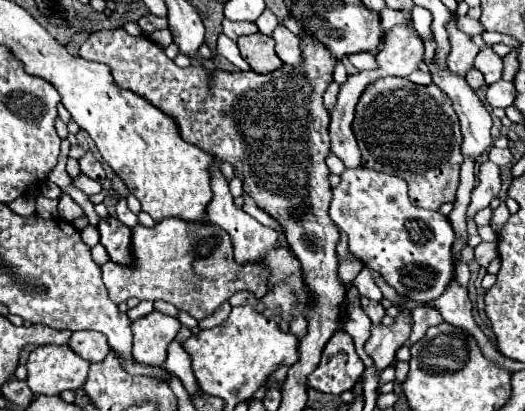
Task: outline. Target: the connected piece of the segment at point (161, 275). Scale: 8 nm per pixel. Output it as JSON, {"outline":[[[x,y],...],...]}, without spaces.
{"outline":[[[166,218],[164,222],[158,222],[152,228],[144,228],[138,224],[132,228],[132,254],[134,256],[130,266],[116,264],[112,260],[102,266],[102,278],[108,288],[108,296],[116,304],[126,302],[132,296],[138,300],[166,300],[172,302],[176,308],[186,310],[192,318],[202,320],[240,290],[252,292],[256,300],[260,300],[266,290],[264,278],[268,278],[268,274],[264,274],[264,266],[238,266],[232,256],[230,236],[214,224],[200,226],[194,222],[180,222],[178,218]]]}

